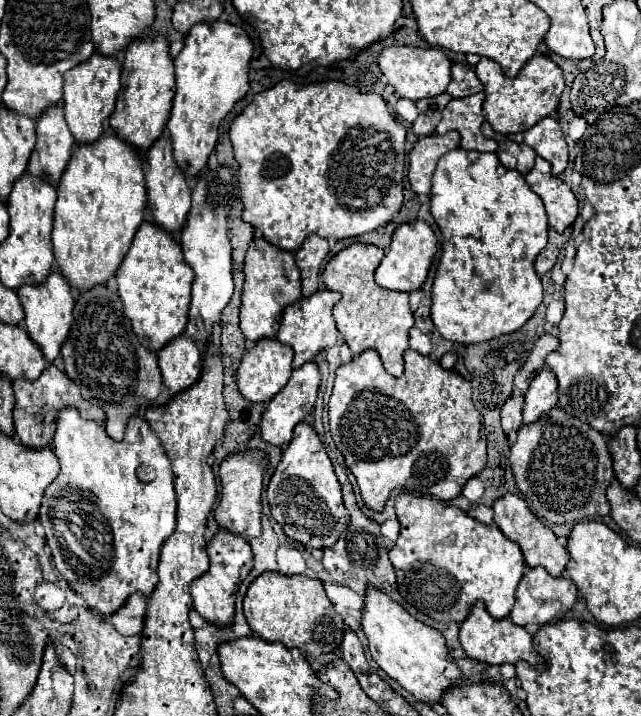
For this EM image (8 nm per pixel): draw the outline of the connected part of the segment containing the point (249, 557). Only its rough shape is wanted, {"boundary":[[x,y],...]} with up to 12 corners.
{"boundary":[[221,530],[209,570],[191,584],[193,608],[229,626],[237,586],[253,568],[245,538]]}

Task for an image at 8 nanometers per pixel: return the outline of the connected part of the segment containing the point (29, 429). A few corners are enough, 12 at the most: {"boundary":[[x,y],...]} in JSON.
{"boundary":[[57,366],[15,380],[15,434],[31,450],[51,446],[57,414],[105,412]]}

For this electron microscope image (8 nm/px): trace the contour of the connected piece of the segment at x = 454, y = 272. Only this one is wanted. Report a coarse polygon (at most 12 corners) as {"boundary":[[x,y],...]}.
{"boundary":[[493,152],[437,162],[431,320],[519,330],[543,300],[541,198]]}

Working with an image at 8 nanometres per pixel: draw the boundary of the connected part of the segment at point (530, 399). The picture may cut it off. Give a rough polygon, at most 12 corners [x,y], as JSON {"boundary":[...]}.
{"boundary":[[543,368],[525,392],[523,422],[557,404],[557,378]]}

